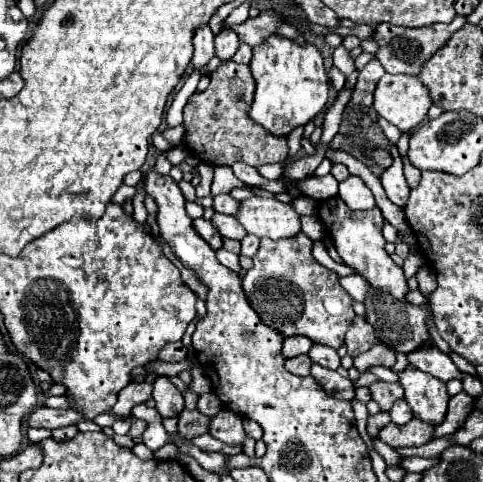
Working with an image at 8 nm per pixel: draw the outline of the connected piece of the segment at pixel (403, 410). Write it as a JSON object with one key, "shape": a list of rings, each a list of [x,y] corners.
{"shape":[[[404,398],[398,400],[398,402],[392,406],[390,418],[392,418],[394,424],[406,424],[406,422],[410,422],[410,420],[414,418],[414,416],[412,416],[412,410],[410,410],[410,406],[408,406],[408,402],[406,402]]]}

